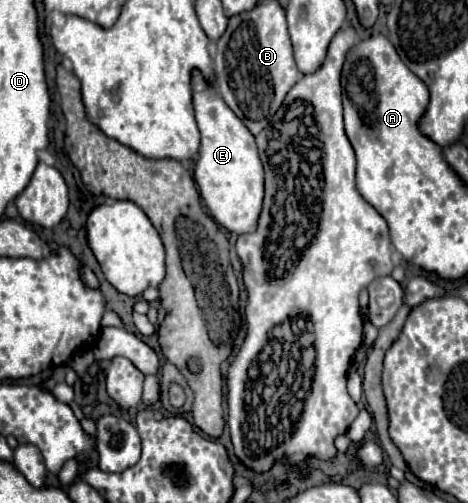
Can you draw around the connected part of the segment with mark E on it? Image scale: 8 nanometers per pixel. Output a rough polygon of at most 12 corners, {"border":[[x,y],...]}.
{"border":[[200,73],[194,179],[230,233],[256,231],[254,135]]}

